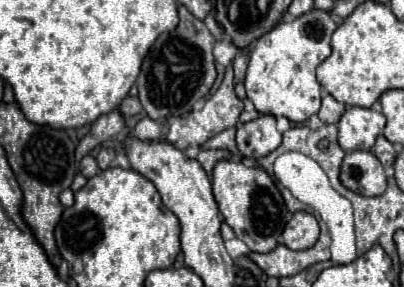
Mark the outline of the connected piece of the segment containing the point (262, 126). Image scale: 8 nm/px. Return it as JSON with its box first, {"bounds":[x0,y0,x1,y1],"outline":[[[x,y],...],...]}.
{"bounds":[235,114,281,158],"outline":[[[263,114],[251,122],[239,124],[235,142],[243,156],[247,158],[263,158],[271,154],[281,144],[281,134],[277,132],[275,116]]]}

